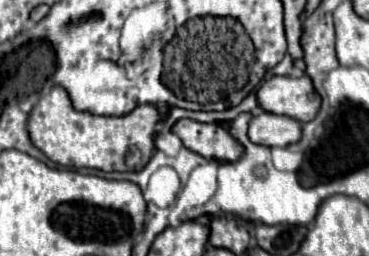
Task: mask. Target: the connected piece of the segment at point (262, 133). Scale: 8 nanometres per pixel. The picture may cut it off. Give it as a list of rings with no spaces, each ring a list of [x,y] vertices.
[[[261,112],[249,122],[249,140],[263,146],[289,146],[301,138],[301,124],[289,116]]]

